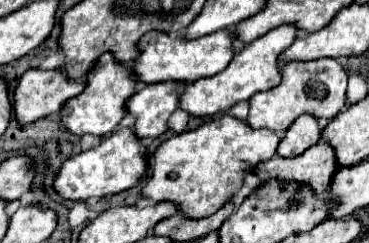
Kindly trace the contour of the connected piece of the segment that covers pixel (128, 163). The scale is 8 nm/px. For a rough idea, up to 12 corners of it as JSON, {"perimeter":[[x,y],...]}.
{"perimeter":[[134,127],[68,159],[54,189],[100,199],[144,179],[146,145]]}

